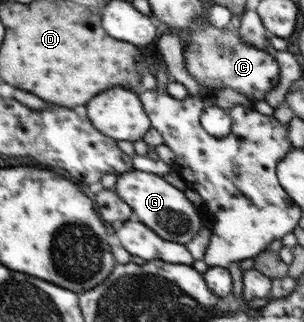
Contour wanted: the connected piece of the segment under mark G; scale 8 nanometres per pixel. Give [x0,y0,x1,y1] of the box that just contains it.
[113,169,201,245]

